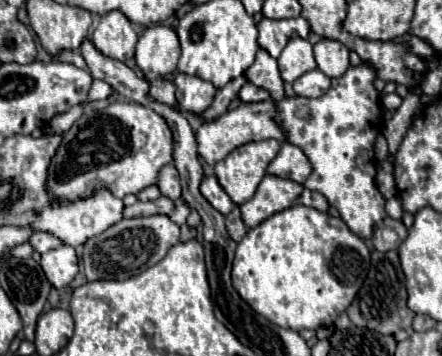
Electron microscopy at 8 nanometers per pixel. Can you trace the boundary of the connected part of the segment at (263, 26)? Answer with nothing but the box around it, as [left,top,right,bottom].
[258,16,310,58]

